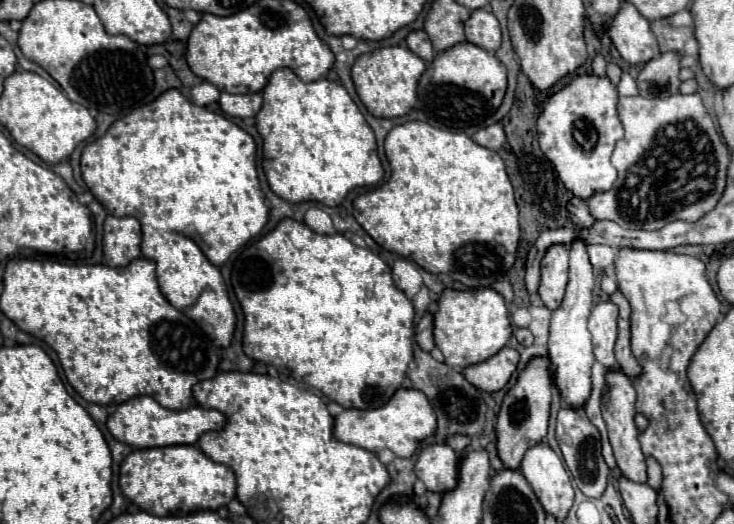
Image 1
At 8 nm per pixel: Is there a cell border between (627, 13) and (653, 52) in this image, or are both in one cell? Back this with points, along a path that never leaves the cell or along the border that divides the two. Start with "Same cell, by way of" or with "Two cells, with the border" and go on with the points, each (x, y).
Same cell, by way of (627, 32), (654, 46)

